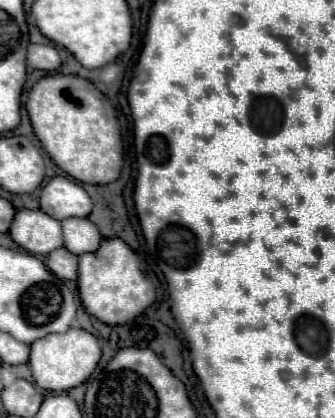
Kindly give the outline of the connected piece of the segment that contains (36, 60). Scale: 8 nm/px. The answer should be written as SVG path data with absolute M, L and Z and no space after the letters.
M29 44L27 52L27 66L37 68L37 70L57 70L61 66L61 58L55 46L49 44Z

